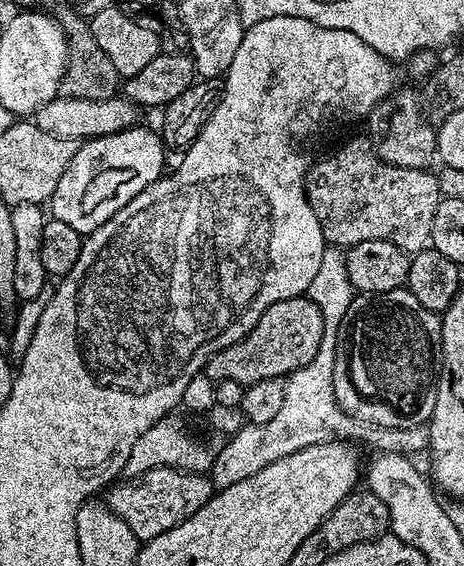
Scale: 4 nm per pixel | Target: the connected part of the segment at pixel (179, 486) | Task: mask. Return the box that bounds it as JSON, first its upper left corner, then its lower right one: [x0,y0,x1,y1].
[105,467,212,541]

